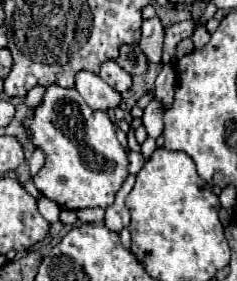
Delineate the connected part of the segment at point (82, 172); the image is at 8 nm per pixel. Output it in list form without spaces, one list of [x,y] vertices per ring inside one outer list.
[[[49,85],[47,93],[43,97],[43,103],[33,111],[33,117],[27,121],[33,137],[33,145],[37,149],[43,149],[47,155],[45,165],[41,171],[33,177],[35,187],[49,199],[53,199],[63,209],[85,209],[85,207],[103,207],[107,209],[113,205],[115,193],[123,185],[127,173],[127,153],[117,141],[115,127],[105,111],[95,111],[85,105],[83,97],[77,93],[77,89],[63,89],[57,85]]]

